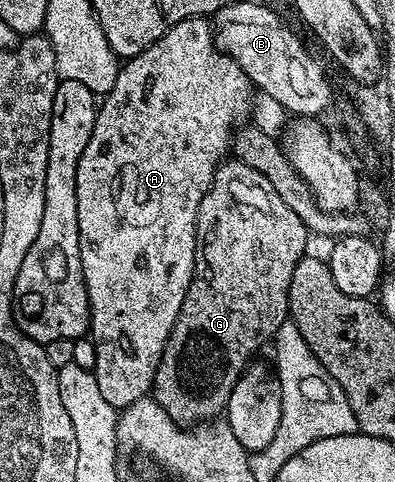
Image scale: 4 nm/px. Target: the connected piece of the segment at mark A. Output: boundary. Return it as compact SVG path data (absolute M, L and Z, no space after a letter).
M190 16L177 22L177 26L157 38L157 42L153 42L141 54L130 57L120 67L117 82L113 82L113 90L109 90L98 105L93 134L89 134L85 154L81 154L81 162L77 162L77 226L81 246L81 270L91 303L89 337L96 348L94 373L105 402L109 402L109 406L117 410L144 399L152 391L167 339L177 322L177 314L181 314L181 302L185 302L185 294L195 273L197 210L201 206L201 198L205 198L205 194L211 189L221 161L232 151L236 127L242 125L246 121L243 119L251 112L251 92L253 93L253 85L245 70L241 70L241 66L237 66L231 56L227 56L215 45L212 21L202 16Z

